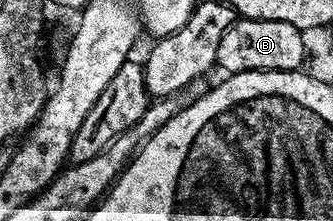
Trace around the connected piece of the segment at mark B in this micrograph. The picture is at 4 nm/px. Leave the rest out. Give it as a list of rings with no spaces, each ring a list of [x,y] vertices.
[[[238,19],[224,35],[224,39],[220,39],[217,68],[226,69],[227,74],[289,69],[298,71],[303,68],[307,57],[302,30],[292,27],[292,23]]]

